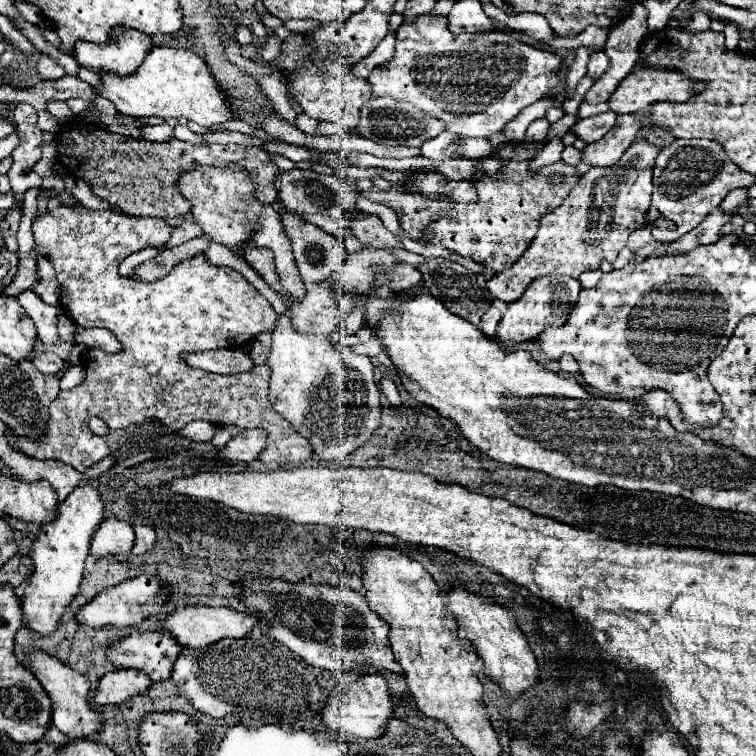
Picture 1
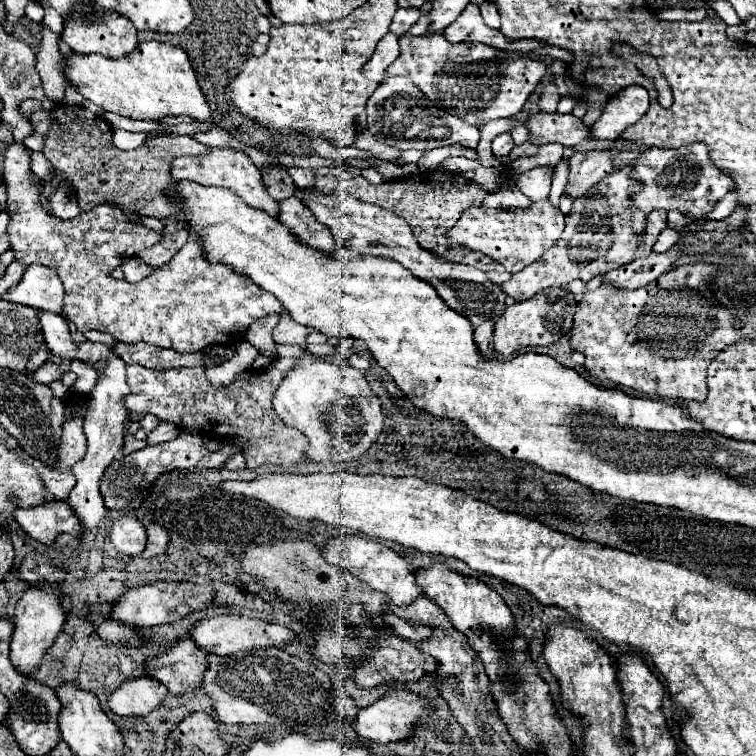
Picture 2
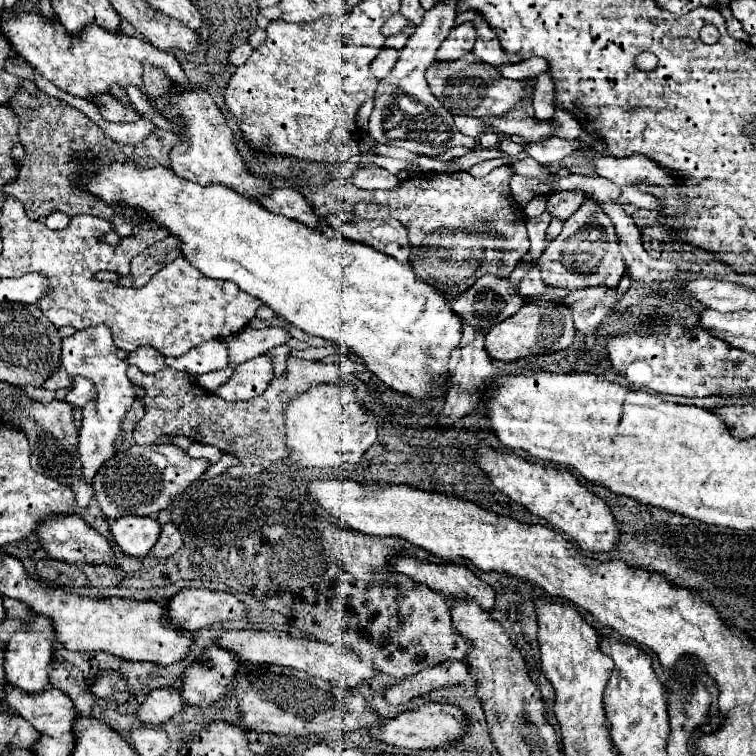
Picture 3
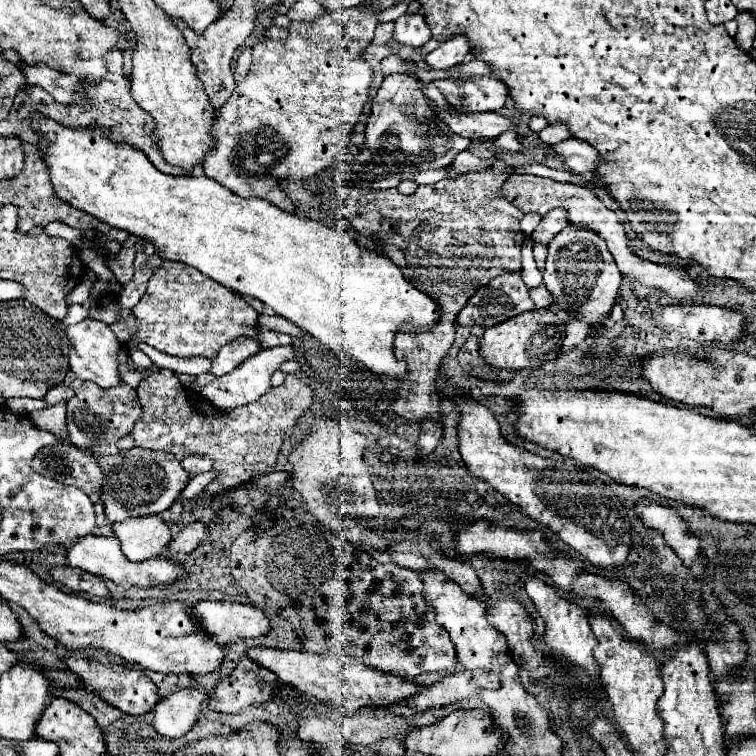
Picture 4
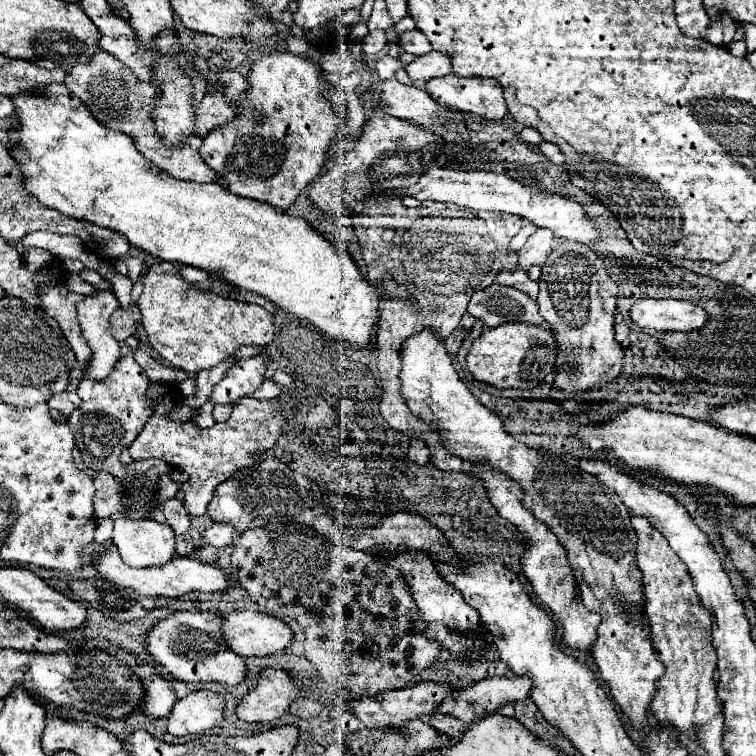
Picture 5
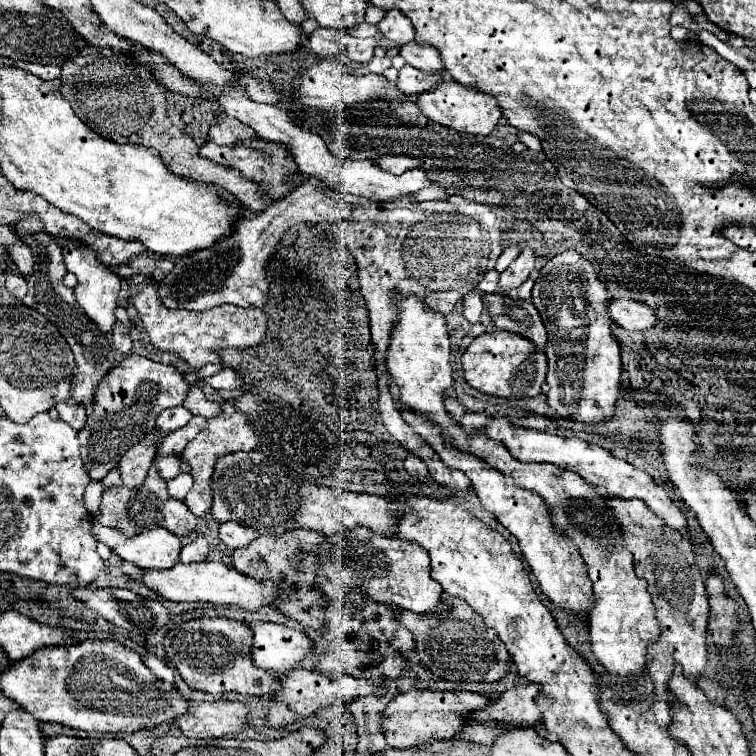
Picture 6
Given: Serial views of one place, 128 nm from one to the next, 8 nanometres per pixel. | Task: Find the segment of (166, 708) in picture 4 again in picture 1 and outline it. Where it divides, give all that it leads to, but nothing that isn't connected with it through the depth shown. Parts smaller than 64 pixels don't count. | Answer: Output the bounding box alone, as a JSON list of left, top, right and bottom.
[96,670,152,706]

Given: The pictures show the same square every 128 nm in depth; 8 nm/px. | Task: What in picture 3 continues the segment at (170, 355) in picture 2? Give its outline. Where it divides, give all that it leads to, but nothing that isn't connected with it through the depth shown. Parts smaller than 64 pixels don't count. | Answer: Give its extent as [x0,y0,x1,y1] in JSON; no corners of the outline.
[126,346,166,374]

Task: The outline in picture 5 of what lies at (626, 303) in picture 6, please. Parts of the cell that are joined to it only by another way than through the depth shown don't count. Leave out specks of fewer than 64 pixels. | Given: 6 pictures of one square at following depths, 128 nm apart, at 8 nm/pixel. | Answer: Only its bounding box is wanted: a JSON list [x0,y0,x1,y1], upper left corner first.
[630,300,706,330]

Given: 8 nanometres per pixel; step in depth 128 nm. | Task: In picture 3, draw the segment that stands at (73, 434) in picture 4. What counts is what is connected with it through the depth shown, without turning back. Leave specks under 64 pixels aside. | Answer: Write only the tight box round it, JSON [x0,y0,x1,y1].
[66,376,208,520]

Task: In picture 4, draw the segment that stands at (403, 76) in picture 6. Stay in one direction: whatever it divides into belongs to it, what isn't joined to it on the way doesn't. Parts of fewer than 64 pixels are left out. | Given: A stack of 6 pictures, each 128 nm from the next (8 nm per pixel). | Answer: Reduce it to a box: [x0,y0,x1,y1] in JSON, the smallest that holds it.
[424,36,468,68]

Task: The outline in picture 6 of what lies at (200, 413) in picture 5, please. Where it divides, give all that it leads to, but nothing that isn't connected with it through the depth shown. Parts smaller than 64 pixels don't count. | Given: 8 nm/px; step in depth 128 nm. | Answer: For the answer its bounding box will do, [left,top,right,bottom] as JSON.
[96,416,206,536]

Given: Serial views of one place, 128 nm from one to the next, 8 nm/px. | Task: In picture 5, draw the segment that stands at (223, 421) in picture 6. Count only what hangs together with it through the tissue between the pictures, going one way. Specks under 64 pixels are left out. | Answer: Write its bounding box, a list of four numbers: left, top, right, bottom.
[128,384,286,516]

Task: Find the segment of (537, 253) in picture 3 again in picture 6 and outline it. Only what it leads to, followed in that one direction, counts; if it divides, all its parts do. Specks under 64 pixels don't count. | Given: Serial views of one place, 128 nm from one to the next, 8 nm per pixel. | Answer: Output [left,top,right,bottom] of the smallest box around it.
[482,294,546,352]

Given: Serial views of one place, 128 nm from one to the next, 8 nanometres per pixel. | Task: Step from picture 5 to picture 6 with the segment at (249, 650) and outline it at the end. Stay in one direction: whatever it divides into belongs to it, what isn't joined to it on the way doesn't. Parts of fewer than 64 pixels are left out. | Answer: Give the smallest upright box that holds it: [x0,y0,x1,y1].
[250,622,312,674]

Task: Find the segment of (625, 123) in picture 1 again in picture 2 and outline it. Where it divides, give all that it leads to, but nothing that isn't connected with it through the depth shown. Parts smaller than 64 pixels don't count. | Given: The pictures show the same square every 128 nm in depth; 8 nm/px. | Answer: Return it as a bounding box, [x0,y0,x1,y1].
[564,150,614,198]

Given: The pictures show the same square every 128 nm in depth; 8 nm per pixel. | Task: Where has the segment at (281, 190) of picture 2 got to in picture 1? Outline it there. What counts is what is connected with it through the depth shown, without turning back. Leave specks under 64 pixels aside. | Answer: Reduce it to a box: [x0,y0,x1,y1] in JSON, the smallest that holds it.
[56,116,280,220]

